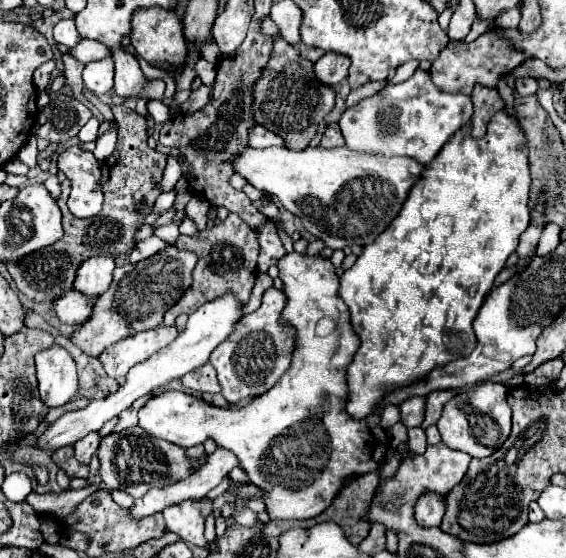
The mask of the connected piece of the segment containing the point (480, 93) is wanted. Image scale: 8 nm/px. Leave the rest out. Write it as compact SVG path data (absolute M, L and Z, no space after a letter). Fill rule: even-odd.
M477 84L473 88L473 94L471 94L471 100L473 100L473 108L475 108L475 114L471 118L471 136L475 138L483 138L485 136L485 130L487 130L487 122L491 120L491 116L503 108L503 102L497 94L495 88L485 88L481 84Z

